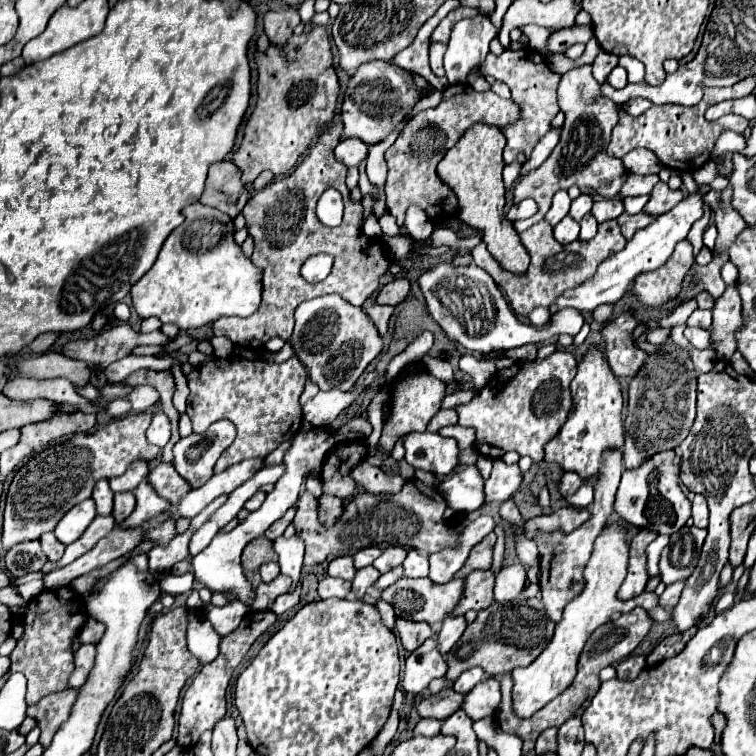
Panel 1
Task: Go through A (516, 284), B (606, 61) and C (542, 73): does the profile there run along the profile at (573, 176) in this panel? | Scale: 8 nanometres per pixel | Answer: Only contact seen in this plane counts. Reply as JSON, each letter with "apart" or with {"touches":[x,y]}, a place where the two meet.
{"A":{"touches":[531,225]},"B":{"touches":[593,76]},"C":{"touches":[557,94]}}

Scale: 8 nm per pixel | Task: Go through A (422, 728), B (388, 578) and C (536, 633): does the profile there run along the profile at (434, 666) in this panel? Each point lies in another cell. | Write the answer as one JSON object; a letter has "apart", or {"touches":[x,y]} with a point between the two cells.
{"A":"apart","B":"apart","C":{"touches":[447,666]}}

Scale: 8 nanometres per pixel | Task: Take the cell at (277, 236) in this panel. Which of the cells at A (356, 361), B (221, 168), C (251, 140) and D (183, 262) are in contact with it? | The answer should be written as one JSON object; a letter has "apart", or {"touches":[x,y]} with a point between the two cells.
{"A":{"touches":[318,297]},"B":{"touches":[246,203]},"C":{"touches":[308,148]},"D":{"touches":[260,301]}}

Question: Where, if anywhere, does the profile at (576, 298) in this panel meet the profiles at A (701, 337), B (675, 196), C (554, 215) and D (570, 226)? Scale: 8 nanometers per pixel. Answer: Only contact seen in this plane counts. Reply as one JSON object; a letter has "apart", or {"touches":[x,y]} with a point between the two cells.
{"A":"apart","B":{"touches":[672,207]},"C":"apart","D":"apart"}

